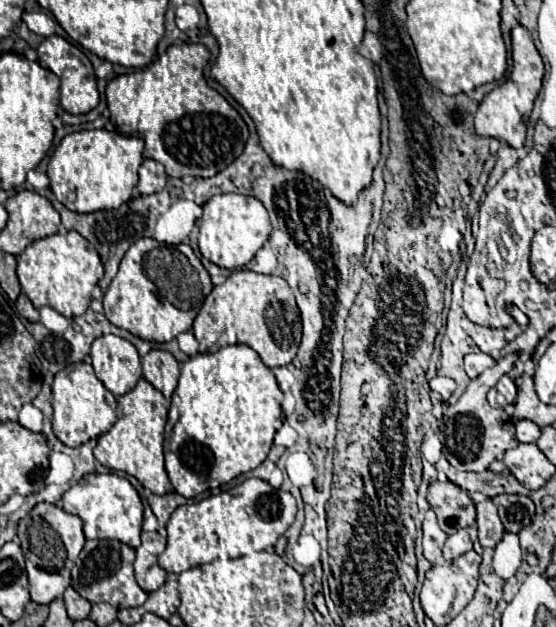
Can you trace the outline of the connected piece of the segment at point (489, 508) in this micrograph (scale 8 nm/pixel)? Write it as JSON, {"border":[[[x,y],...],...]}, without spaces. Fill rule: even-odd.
{"border":[[[488,498],[480,504],[476,504],[476,508],[478,508],[478,540],[484,548],[486,546],[494,548],[498,544],[498,540],[502,540],[502,536],[506,534],[502,522],[498,518],[496,506]]]}

